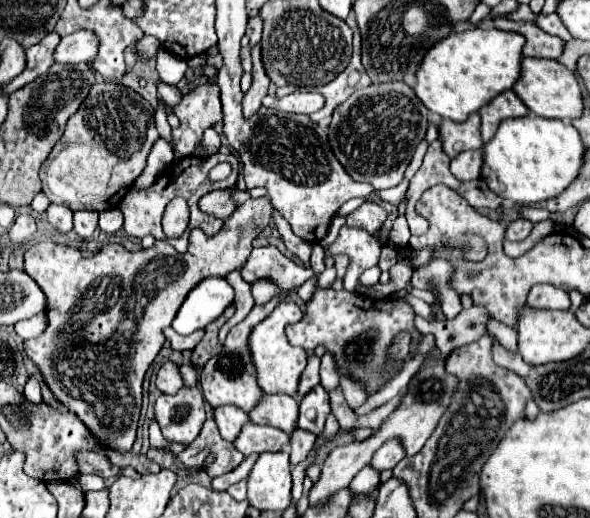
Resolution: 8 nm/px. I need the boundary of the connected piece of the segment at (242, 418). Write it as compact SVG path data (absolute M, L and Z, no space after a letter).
M219 406L215 410L215 422L219 426L221 436L225 440L233 442L237 438L237 434L241 432L241 428L249 422L249 414L237 406Z

